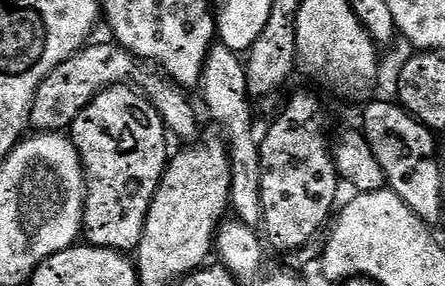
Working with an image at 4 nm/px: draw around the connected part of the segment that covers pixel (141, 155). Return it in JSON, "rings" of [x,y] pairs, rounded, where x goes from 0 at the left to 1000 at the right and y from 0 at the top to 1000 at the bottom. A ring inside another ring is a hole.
{"rings":[[[290,297],[245,301],[225,322],[171,406],[153,469],[184,552],[184,601],[193,612],[193,710],[184,727],[184,818],[204,860],[267,881],[308,878],[324,811],[333,727],[351,685],[351,657],[378,577],[373,483],[378,458],[364,413],[308,311]]]}

